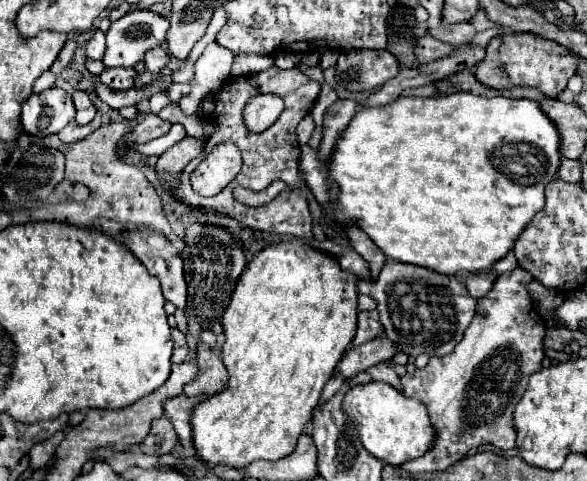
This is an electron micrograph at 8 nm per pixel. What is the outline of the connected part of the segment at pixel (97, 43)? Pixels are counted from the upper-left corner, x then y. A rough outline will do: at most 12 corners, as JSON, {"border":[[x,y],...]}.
{"border":[[95,31],[93,39],[87,43],[89,59],[103,59],[105,35]]}

